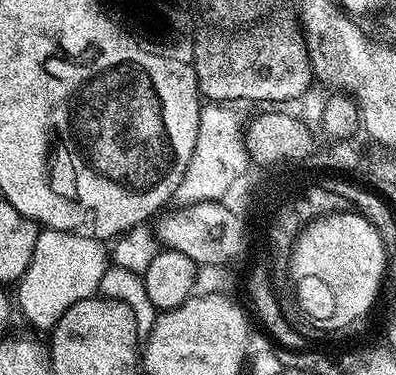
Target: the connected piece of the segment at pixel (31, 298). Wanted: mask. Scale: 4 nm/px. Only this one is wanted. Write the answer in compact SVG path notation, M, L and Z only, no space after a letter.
M40 228L37 247L33 247L33 259L29 259L25 275L17 282L18 312L20 309L35 329L54 329L61 315L65 315L65 311L69 311L73 303L81 303L81 299L89 299L98 294L99 284L108 266L108 246L96 237Z

